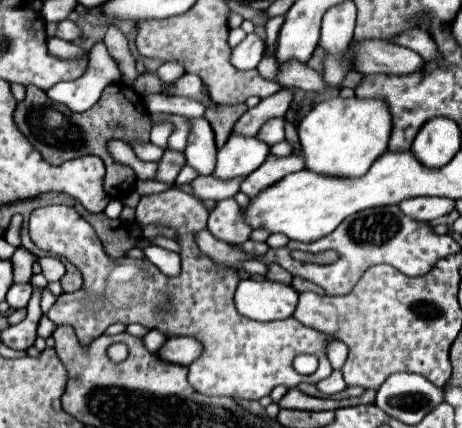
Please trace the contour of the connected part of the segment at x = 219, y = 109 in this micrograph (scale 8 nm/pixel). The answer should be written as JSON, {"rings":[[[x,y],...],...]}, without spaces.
{"rings":[[[246,104],[240,106],[216,106],[216,108],[208,108],[204,118],[210,122],[212,130],[214,130],[214,140],[216,140],[216,148],[222,148],[224,142],[228,140],[234,124],[238,122],[238,118],[248,110]]]}

